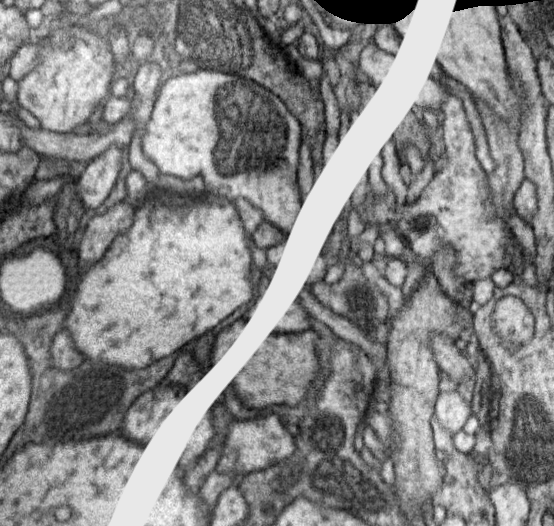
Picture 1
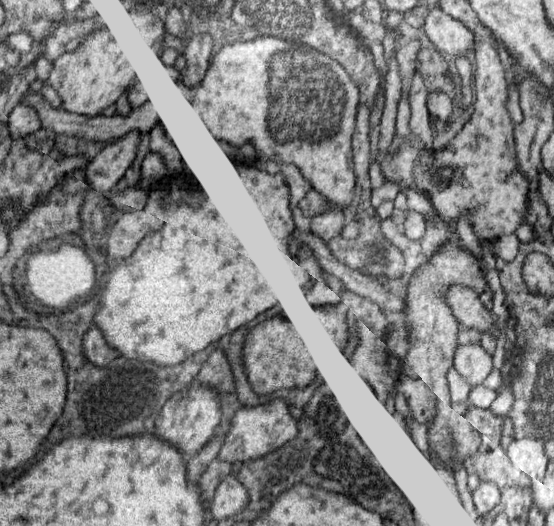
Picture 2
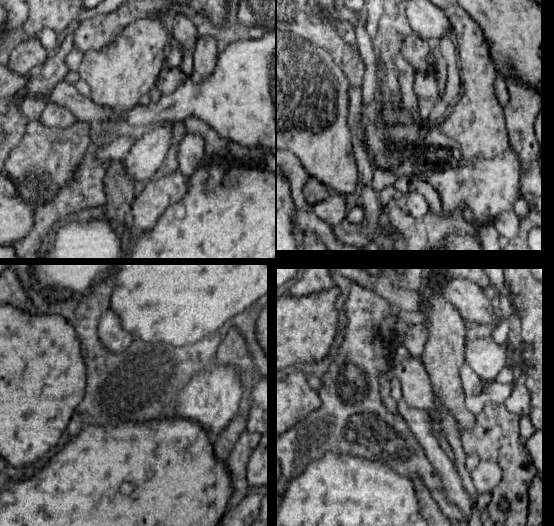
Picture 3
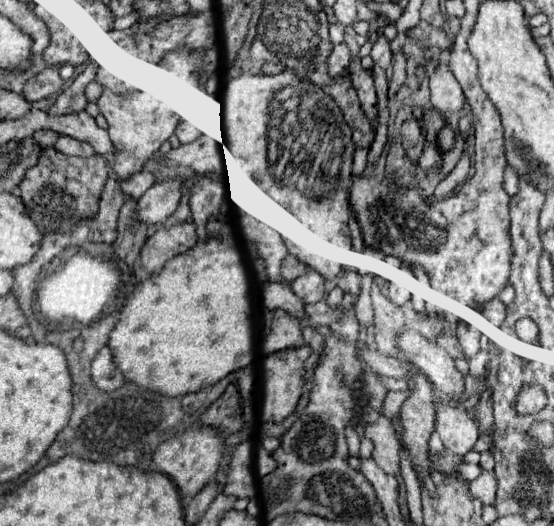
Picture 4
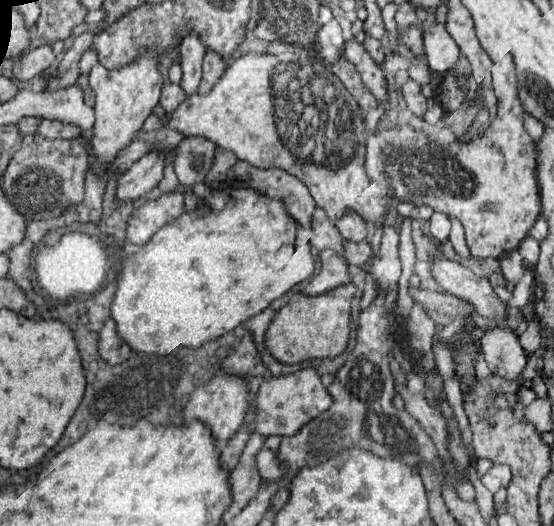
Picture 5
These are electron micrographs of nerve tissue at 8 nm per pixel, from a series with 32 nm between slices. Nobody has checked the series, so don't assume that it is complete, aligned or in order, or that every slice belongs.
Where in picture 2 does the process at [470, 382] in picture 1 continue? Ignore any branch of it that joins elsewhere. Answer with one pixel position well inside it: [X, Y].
[466, 308]

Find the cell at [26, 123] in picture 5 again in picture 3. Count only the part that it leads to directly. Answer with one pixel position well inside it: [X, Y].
[31, 108]

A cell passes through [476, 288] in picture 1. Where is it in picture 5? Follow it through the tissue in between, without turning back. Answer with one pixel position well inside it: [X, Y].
[530, 249]

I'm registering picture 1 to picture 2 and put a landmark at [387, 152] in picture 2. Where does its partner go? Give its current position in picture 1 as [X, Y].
[362, 200]

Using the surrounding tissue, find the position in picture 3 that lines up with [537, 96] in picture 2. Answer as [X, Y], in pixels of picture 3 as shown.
[523, 75]

